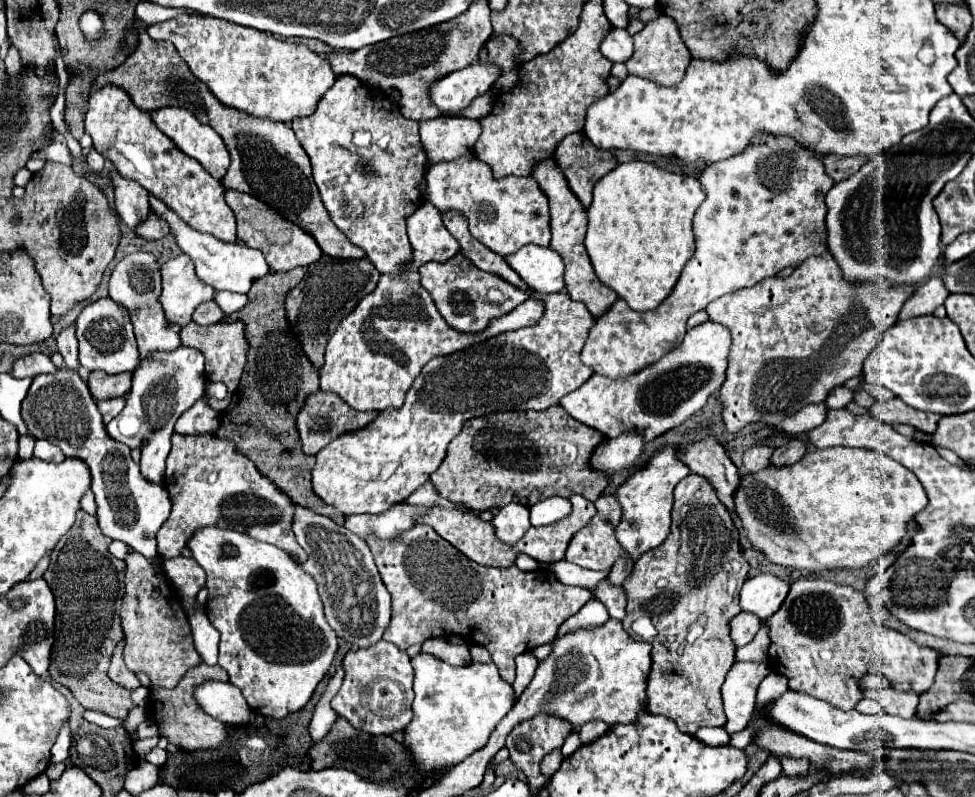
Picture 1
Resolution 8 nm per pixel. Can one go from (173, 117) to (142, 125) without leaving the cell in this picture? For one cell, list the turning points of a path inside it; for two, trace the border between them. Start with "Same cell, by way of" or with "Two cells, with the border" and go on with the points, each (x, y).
Two cells, with the border (150, 112), (150, 117), (152, 117), (156, 127), (164, 135), (167, 135), (182, 153), (201, 163), (214, 179), (221, 180)

